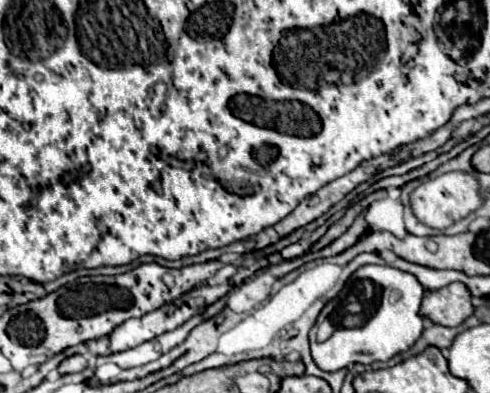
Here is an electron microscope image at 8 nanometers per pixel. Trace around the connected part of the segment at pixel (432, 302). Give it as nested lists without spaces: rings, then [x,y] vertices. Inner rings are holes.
[[[453,282],[435,292],[425,292],[421,302],[421,316],[441,326],[459,326],[473,314],[471,294],[465,284]]]

